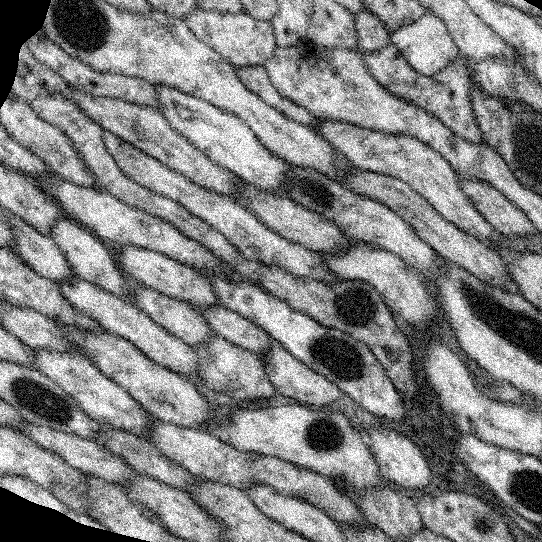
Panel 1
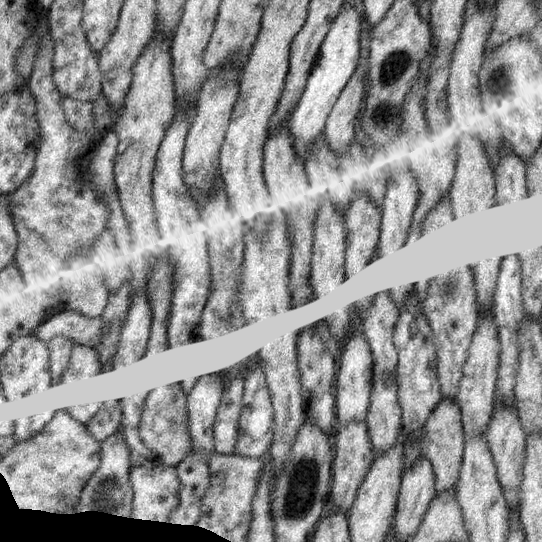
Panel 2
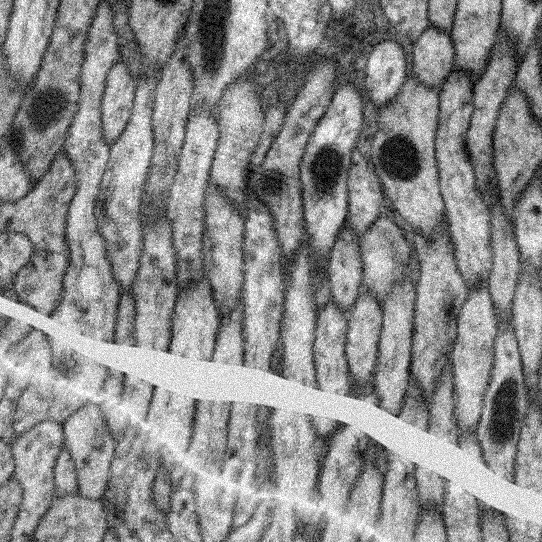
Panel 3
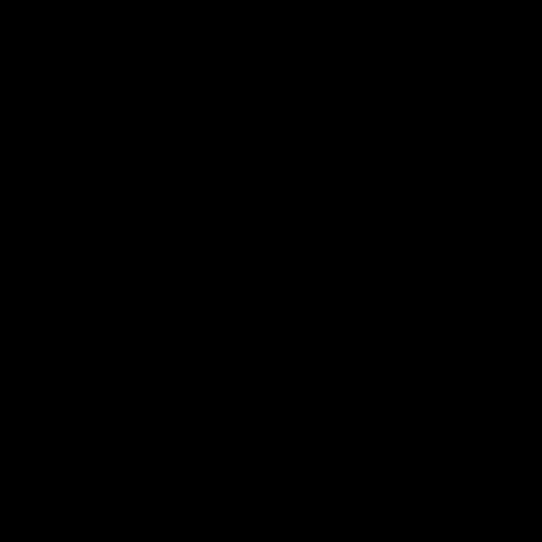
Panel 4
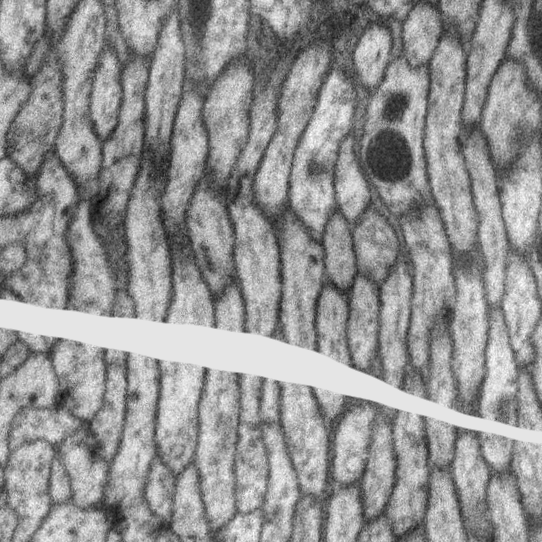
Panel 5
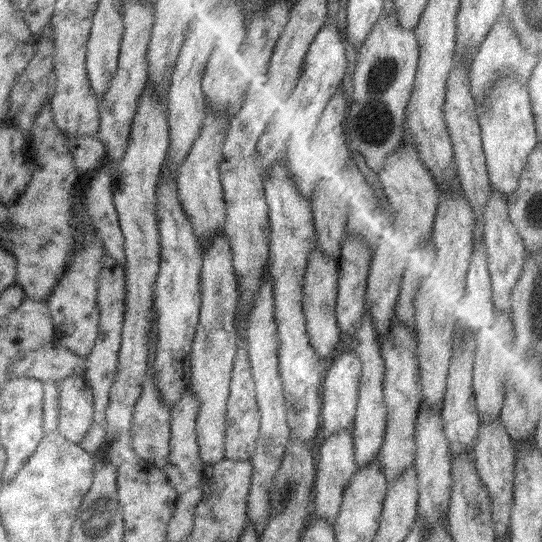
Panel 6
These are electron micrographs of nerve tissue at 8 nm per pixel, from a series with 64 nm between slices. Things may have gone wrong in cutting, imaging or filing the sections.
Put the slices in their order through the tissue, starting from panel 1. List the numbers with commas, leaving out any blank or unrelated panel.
1, 3, 5, 6, 2

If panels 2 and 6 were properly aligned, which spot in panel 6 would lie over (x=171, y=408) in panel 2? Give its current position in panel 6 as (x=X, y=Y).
(x=157, y=416)

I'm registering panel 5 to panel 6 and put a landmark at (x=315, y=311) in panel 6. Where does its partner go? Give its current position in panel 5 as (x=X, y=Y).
(x=327, y=331)

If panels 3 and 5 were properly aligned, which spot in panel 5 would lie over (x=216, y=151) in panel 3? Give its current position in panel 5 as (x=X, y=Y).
(x=204, y=163)

